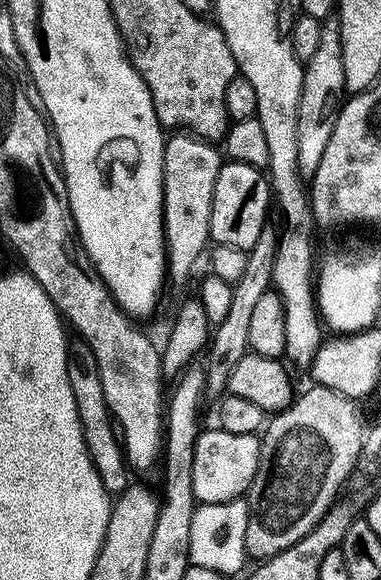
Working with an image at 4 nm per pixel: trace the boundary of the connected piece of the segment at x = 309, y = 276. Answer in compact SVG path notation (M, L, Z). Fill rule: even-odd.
M289 232L280 237L273 270L273 288L285 307L284 359L297 368L312 369L313 359L323 342L319 332L319 313L315 307L315 260L313 240L305 232Z

